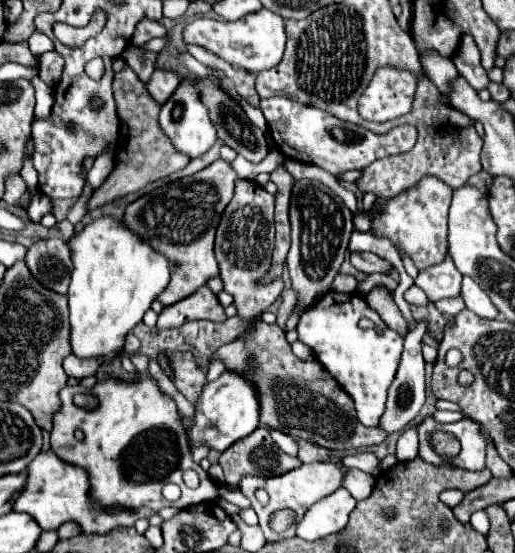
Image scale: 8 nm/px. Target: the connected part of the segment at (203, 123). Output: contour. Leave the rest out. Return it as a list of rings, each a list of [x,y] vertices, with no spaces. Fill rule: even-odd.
[[[184,77],[180,81],[180,85],[172,93],[172,97],[162,105],[160,127],[164,129],[168,139],[174,141],[176,149],[180,149],[182,153],[188,153],[190,157],[200,157],[202,153],[206,153],[214,145],[216,129],[214,129],[214,123],[210,121],[206,105],[200,99],[200,91],[194,85],[196,83],[192,79],[188,79],[188,77]]]

